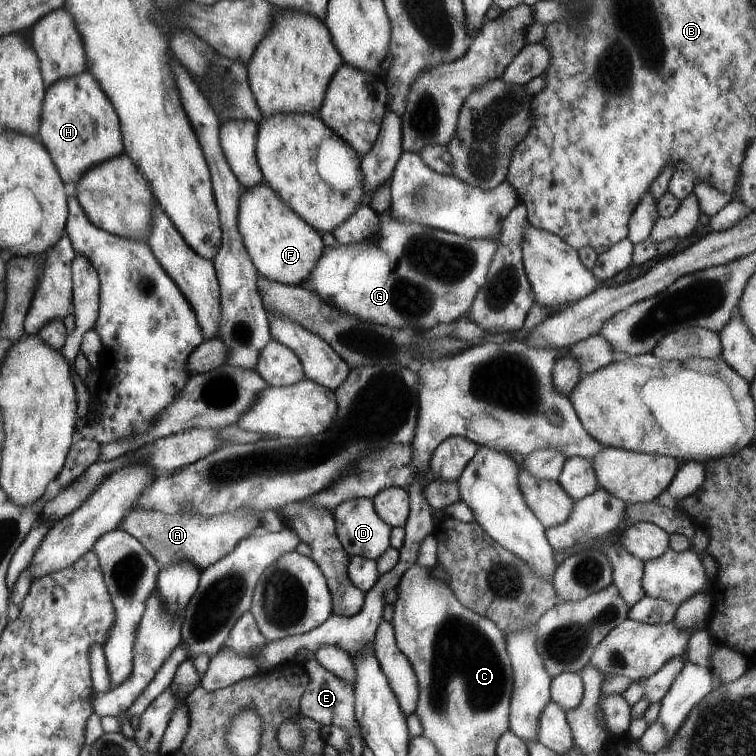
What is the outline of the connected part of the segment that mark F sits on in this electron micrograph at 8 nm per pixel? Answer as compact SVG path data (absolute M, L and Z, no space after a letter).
M266 180L243 189L238 206L238 230L260 276L286 286L303 286L325 247L321 232L304 222Z

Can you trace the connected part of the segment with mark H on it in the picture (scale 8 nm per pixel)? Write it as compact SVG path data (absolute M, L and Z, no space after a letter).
M90 72L68 75L46 88L37 134L68 188L79 180L88 167L124 152L120 118L110 98Z

